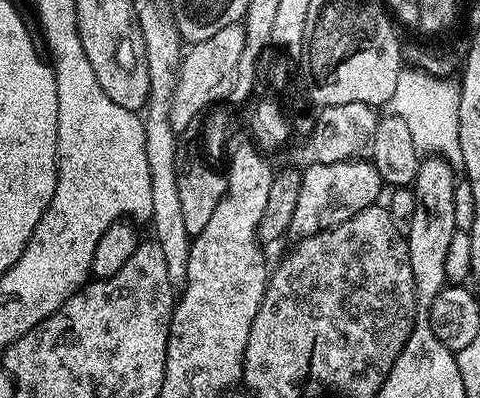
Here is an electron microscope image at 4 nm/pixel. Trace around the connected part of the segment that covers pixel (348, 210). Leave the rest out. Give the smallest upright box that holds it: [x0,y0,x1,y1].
[288,160,382,238]

